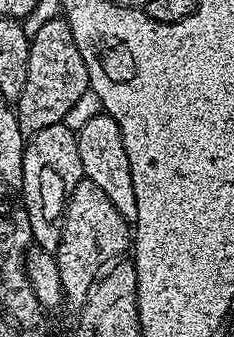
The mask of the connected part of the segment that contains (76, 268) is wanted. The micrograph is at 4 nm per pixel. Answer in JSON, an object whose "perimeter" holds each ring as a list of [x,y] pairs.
{"perimeter":[[[81,179],[74,187],[74,191],[68,196],[68,206],[64,208],[64,230],[62,239],[56,248],[56,262],[58,271],[62,275],[62,287],[64,296],[69,302],[83,303],[90,287],[97,277],[104,272],[105,268],[117,260],[121,255],[130,249],[130,225],[118,215],[118,207],[106,199],[106,194],[102,192],[93,181]]]}

